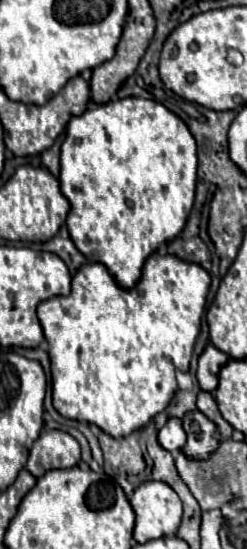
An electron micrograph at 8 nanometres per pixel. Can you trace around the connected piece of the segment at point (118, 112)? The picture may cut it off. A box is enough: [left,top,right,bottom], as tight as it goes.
[59,98,197,288]

